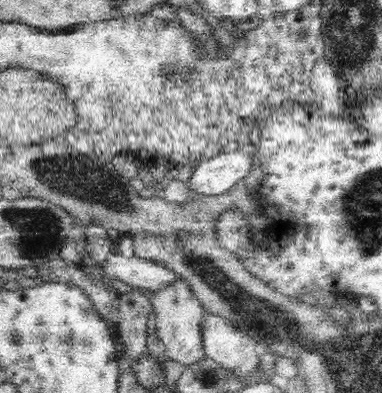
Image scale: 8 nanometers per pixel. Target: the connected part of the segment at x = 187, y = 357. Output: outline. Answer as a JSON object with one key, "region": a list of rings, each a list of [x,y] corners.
{"region":[[[177,280],[173,286],[157,291],[152,298],[158,337],[165,345],[164,354],[169,360],[189,366],[205,356],[201,343],[201,321],[206,313],[202,302],[194,295],[189,284]]]}

